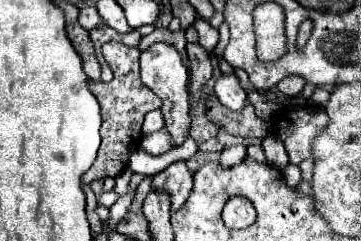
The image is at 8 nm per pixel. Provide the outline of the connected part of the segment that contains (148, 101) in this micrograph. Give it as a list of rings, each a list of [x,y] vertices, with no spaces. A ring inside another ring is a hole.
[[[115,41],[103,45],[103,55],[105,55],[105,61],[111,65],[113,79],[109,83],[89,79],[89,83],[87,83],[89,91],[97,97],[97,101],[101,105],[101,117],[103,117],[101,137],[103,137],[103,141],[101,141],[97,161],[83,175],[83,183],[91,183],[93,179],[99,179],[99,177],[117,177],[127,167],[129,155],[141,143],[141,137],[143,137],[141,125],[143,125],[145,113],[161,107],[161,99],[151,89],[145,89],[145,85],[141,85],[139,53],[141,51],[137,47],[127,47],[127,45],[115,43]]]

